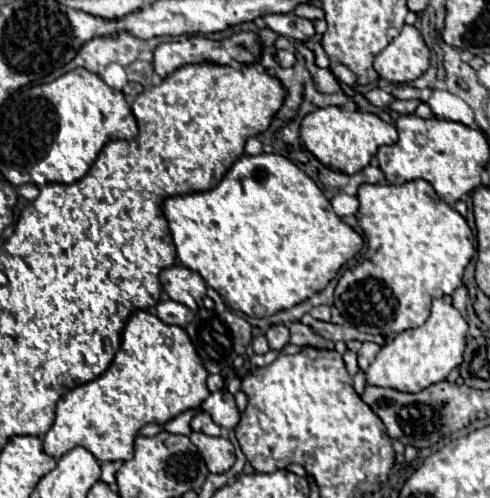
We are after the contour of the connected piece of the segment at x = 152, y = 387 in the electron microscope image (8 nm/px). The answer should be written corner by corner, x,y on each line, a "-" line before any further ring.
136,310
124,328
122,346
108,370
96,380
72,388
58,400
56,420
44,436
44,452
48,452
54,458
60,458
68,450
84,446
100,462
130,460
134,456
134,438
138,436
138,430
144,424
166,424
174,416
198,408
210,396
210,390
206,388
206,376
208,372
200,356
196,354
192,342
188,340
184,328
164,324
156,314
148,310

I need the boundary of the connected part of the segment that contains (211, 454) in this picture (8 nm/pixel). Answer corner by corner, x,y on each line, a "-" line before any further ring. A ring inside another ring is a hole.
192,432
190,440
200,450
202,458
212,474
222,474
232,468
236,458
234,458
234,446
230,444
228,438
224,438
224,436
212,438
212,436
206,436
200,432

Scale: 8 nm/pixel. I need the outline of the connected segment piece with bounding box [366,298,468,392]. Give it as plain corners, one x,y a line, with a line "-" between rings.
444,298
432,300
432,314
426,320
426,324
414,330
400,332
394,336
392,342
382,346
376,360
366,370
368,384
394,388
400,392
420,392
440,380
446,380
446,376
458,364
462,364
466,330
468,330
466,320
450,302
446,302

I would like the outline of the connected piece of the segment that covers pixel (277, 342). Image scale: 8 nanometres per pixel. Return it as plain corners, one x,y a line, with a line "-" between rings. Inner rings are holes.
276,324
276,326
268,328
266,338
268,338
268,344
272,350
282,350
288,344
290,334
288,334
288,328
284,324

